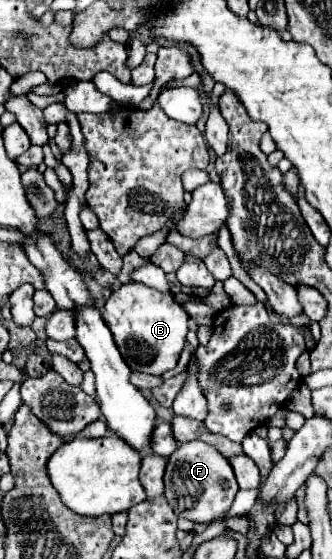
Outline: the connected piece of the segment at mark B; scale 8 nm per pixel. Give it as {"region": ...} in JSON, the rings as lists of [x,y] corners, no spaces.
{"region":[[[127,283],[111,293],[101,315],[111,329],[123,359],[133,371],[163,375],[177,365],[189,329],[189,315],[183,305],[173,301],[171,293],[161,293],[143,283]]]}

